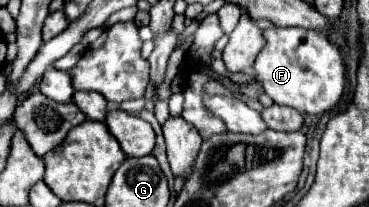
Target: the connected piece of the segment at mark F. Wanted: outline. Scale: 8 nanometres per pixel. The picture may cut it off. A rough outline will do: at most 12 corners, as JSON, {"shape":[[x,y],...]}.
{"shape":[[270,26],[254,64],[266,96],[300,114],[344,94],[326,34]]}

